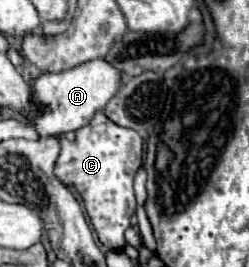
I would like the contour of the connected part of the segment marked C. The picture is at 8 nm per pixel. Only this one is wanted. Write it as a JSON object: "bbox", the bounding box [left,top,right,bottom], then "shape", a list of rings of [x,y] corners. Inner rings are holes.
{"bbox":[56,112,144,250],"shape":[[[96,112],[90,124],[76,130],[76,142],[62,138],[56,176],[80,192],[100,242],[110,250],[118,250],[126,244],[124,230],[130,226],[130,216],[136,210],[132,180],[142,166],[142,146],[144,140],[136,130],[116,126],[104,112]]]}

